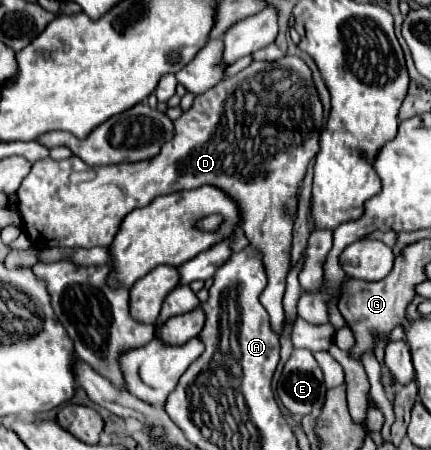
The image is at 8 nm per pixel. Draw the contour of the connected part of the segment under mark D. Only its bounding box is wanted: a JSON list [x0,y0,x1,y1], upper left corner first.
[17,55,323,333]

